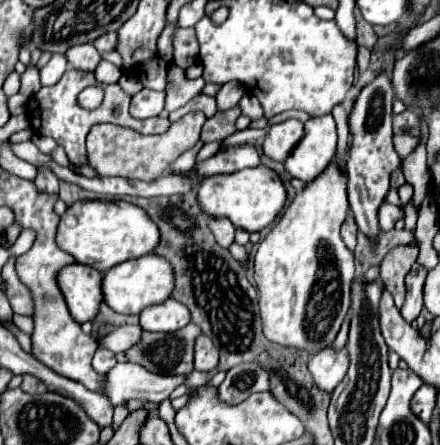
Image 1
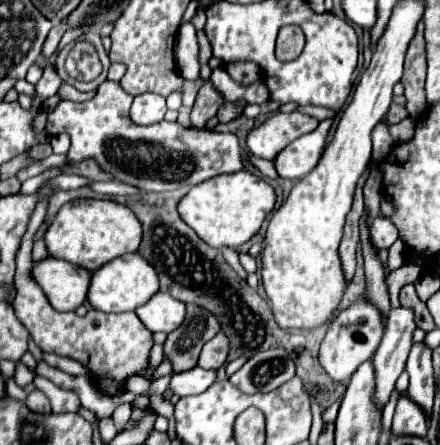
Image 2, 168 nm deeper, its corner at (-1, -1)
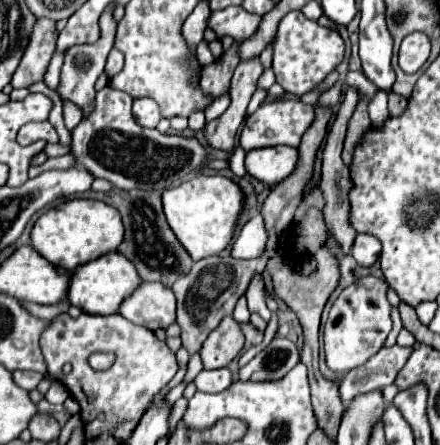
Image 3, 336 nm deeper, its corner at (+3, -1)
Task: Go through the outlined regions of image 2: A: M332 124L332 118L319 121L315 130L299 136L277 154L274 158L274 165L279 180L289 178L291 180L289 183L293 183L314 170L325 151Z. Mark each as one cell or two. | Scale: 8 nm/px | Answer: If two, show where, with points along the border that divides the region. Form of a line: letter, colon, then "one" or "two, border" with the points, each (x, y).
A: one

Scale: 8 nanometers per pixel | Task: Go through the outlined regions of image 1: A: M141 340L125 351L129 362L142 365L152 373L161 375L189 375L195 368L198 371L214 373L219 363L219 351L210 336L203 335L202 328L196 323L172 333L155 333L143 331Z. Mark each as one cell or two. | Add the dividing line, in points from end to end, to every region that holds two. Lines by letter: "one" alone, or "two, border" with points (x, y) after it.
A: two, border (202, 334), (194, 341), (193, 362), (195, 367)

